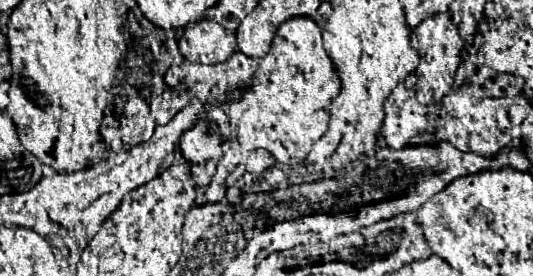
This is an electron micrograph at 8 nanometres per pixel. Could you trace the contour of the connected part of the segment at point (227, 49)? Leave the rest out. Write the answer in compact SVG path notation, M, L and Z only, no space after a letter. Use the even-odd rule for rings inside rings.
M204 16L194 22L180 42L180 52L188 62L218 64L234 54L234 36L214 18Z

